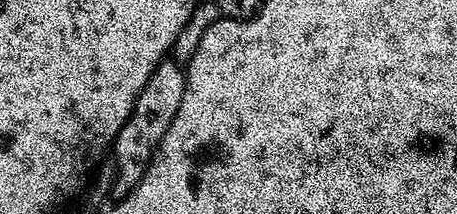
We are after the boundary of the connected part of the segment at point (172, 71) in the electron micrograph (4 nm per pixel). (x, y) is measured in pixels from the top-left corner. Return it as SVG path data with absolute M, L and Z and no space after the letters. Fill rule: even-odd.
M167 59L159 63L156 71L152 71L148 83L144 83L144 91L140 91L140 95L132 107L132 115L128 115L124 127L120 127L120 131L114 136L112 146L112 154L114 153L112 193L115 193L115 198L126 197L138 186L140 179L144 179L144 171L150 166L150 160L153 159L154 152L158 149L158 144L162 142L162 136L168 131L168 127L172 127L172 119L176 119L176 111L180 111L180 99L184 99L185 86L186 70L174 59Z

